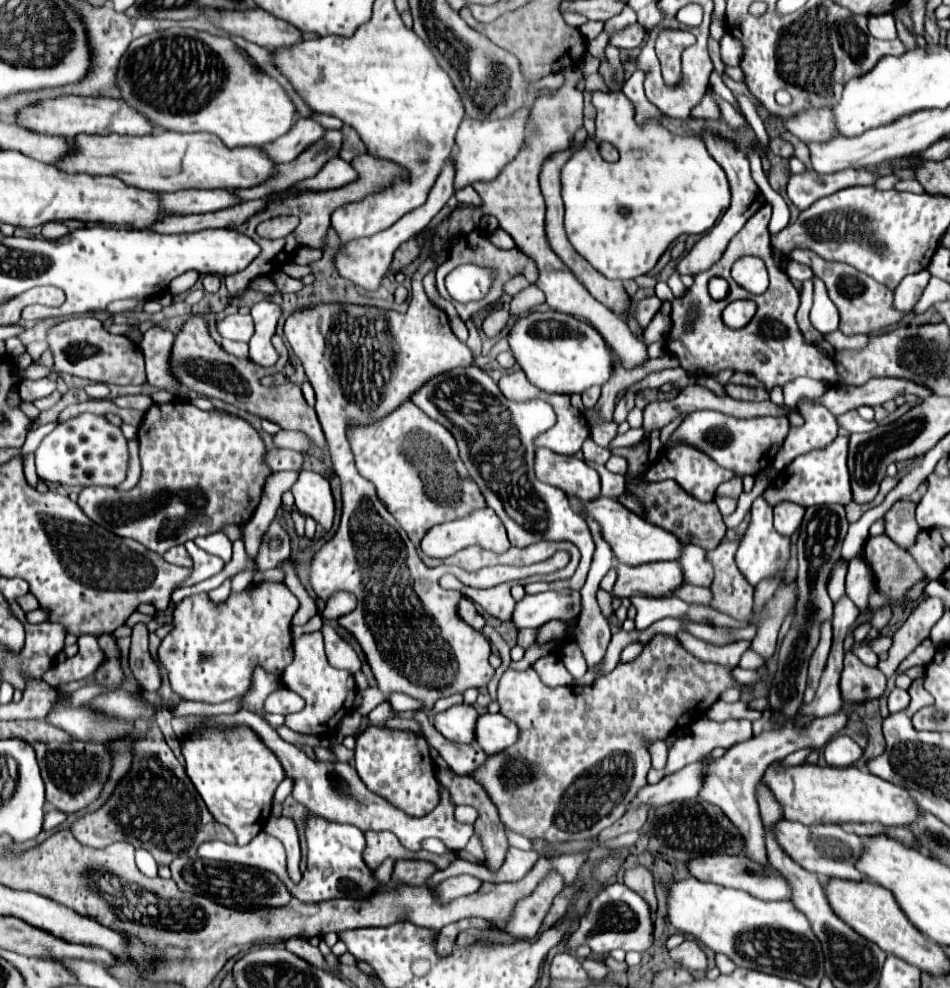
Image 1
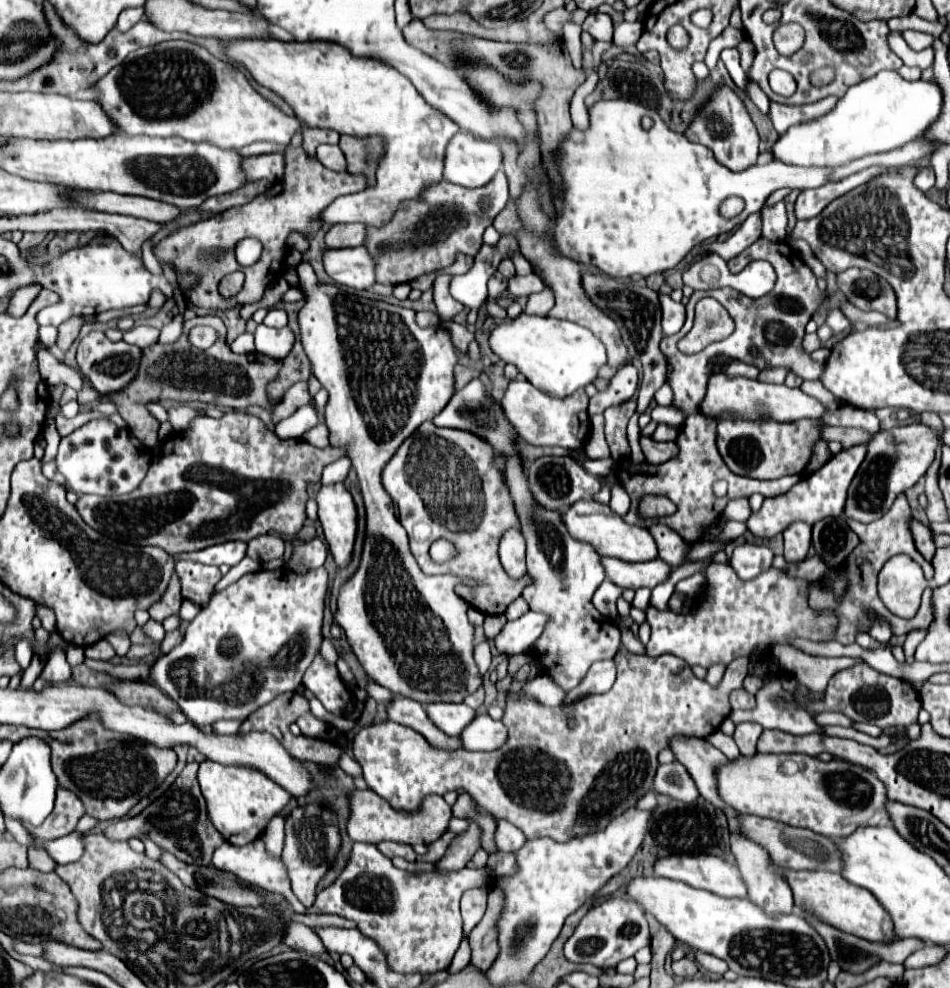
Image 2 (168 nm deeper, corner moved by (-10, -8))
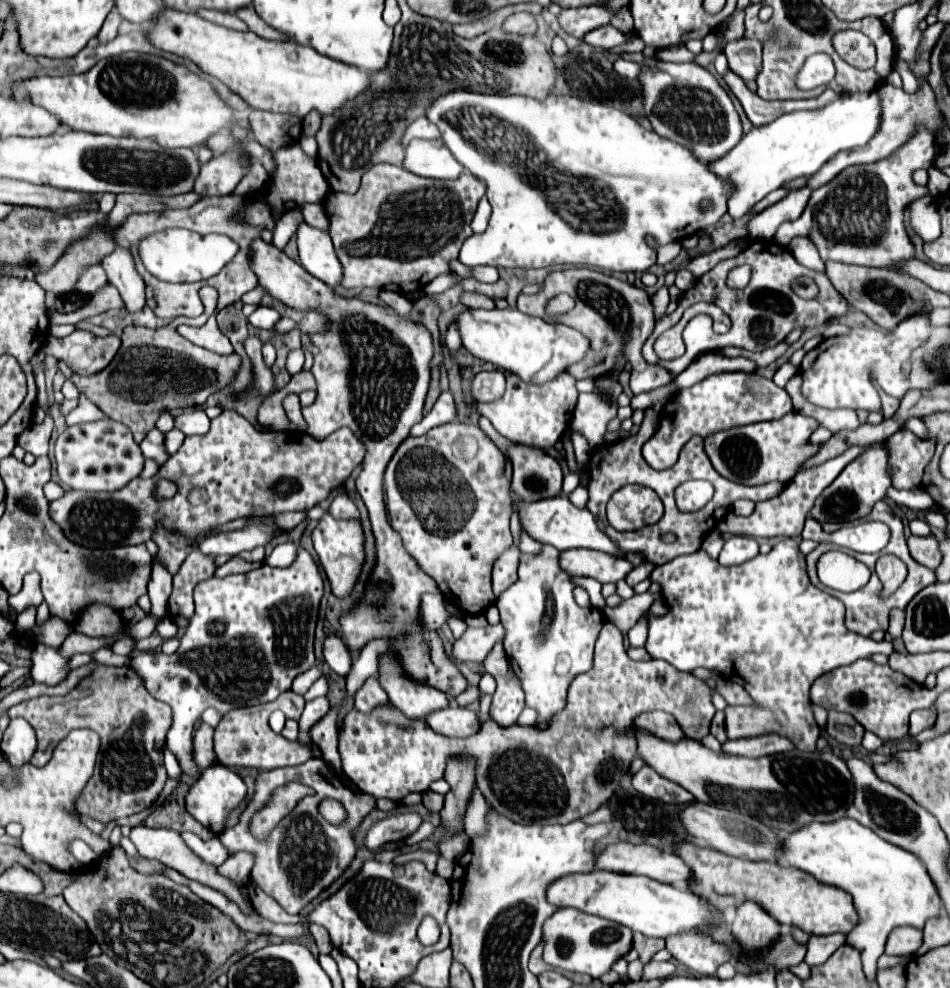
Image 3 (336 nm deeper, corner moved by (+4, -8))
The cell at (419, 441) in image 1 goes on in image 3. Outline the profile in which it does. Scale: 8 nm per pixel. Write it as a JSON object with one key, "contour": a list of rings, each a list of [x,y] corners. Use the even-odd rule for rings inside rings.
{"contour":[[[452,421],[430,429],[420,437],[406,437],[392,455],[384,471],[386,509],[392,529],[402,537],[404,549],[430,575],[444,599],[468,615],[480,615],[494,603],[490,571],[496,555],[512,545],[510,513],[512,501],[508,495],[508,479],[504,477],[504,455],[484,435],[478,425]]]}

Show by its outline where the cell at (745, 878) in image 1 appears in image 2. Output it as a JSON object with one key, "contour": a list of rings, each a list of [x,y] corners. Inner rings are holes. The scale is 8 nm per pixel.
{"contour":[[[668,855],[654,863],[654,875],[668,877],[674,881],[682,881],[696,889],[706,889],[722,897],[746,897],[746,885],[738,873],[738,869],[716,855]]]}

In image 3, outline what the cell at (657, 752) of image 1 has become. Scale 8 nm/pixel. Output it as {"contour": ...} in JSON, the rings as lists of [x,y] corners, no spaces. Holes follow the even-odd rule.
{"contour":[[[644,765],[638,773],[632,775],[632,785],[642,795],[648,795],[652,799],[658,799],[658,801],[670,803],[670,805],[690,803],[694,799],[690,791],[686,791],[684,787],[676,785],[670,779],[664,779],[662,775],[656,775],[656,771],[648,765]]]}

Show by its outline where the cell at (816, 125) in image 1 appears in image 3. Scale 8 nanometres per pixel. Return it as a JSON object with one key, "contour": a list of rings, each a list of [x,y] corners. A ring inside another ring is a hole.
{"contour":[[[728,71],[724,81],[728,83],[730,91],[736,95],[736,99],[742,103],[744,111],[746,111],[746,117],[756,125],[766,125],[766,123],[772,123],[774,119],[778,119],[780,115],[784,113],[790,113],[790,111],[798,111],[798,109],[816,109],[816,107],[824,107],[824,103],[836,99],[836,93],[832,89],[826,89],[822,95],[814,97],[814,99],[804,99],[804,101],[764,101],[760,99],[754,91],[746,89],[744,81]]]}

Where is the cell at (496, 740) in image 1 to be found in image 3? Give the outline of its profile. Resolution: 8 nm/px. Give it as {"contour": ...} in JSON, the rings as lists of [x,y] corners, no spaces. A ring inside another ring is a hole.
{"contour":[[[466,707],[456,709],[444,709],[428,715],[426,723],[432,727],[432,731],[444,735],[444,737],[472,737],[480,731],[480,719],[474,711]]]}

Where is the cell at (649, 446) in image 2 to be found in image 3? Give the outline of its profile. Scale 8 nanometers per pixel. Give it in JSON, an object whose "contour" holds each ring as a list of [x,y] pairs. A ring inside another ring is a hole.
{"contour":[[[716,373],[698,381],[688,389],[680,389],[670,401],[670,405],[660,411],[660,427],[658,431],[644,443],[642,455],[654,469],[668,469],[678,461],[680,449],[694,435],[710,435],[710,431],[718,431],[724,427],[738,427],[756,421],[772,421],[790,413],[792,401],[790,395],[774,385],[774,381],[760,377],[756,373]]]}

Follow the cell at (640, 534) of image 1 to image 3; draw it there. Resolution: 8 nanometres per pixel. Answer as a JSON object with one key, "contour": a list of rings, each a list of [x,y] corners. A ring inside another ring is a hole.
{"contour":[[[558,495],[556,499],[542,499],[540,503],[528,503],[528,507],[520,507],[520,503],[518,503],[518,511],[520,511],[522,527],[538,543],[550,543],[558,551],[594,549],[594,551],[602,551],[602,553],[608,553],[614,557],[626,557],[622,553],[622,549],[598,527],[596,517],[588,509],[574,507],[566,495]]]}

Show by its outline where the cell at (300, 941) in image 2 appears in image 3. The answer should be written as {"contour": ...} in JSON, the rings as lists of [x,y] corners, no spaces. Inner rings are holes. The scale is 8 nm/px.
{"contour":[[[132,827],[130,839],[132,839],[132,843],[136,845],[136,849],[138,849],[138,853],[140,853],[142,857],[146,857],[146,859],[156,859],[156,861],[160,861],[162,865],[166,865],[166,867],[170,867],[170,869],[176,869],[176,871],[182,873],[184,877],[194,879],[194,881],[198,881],[198,883],[202,883],[202,885],[206,885],[206,887],[212,887],[212,889],[220,891],[220,893],[226,895],[230,901],[234,901],[234,903],[242,909],[242,913],[246,913],[246,915],[256,915],[256,909],[254,909],[252,901],[242,893],[242,887],[236,885],[232,879],[220,875],[216,865],[206,863],[204,859],[200,859],[198,855],[194,855],[194,853],[188,849],[188,845],[184,843],[184,839],[182,839],[176,831],[170,831],[170,829],[150,829],[150,827]]]}

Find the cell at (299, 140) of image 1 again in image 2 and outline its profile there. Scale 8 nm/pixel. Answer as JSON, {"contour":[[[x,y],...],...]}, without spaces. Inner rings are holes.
{"contour":[[[280,153],[246,157],[242,161],[242,171],[246,171],[246,175],[250,175],[250,181],[266,179],[266,181],[274,183],[276,179],[282,179],[282,175],[284,175],[284,161],[282,161]]]}

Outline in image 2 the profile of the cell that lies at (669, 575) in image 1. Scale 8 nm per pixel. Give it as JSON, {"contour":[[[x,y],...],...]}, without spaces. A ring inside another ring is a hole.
{"contour":[[[602,557],[602,567],[606,571],[606,577],[618,585],[618,587],[650,587],[654,589],[658,583],[662,583],[672,567],[664,563],[662,559],[652,559],[650,563],[626,563],[622,559],[614,557]]]}

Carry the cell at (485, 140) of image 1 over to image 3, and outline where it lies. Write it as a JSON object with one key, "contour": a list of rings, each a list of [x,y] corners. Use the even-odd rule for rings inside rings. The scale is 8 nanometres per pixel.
{"contour":[[[442,139],[412,141],[406,147],[404,167],[420,177],[432,179],[458,179],[464,173],[464,167],[454,159]]]}

